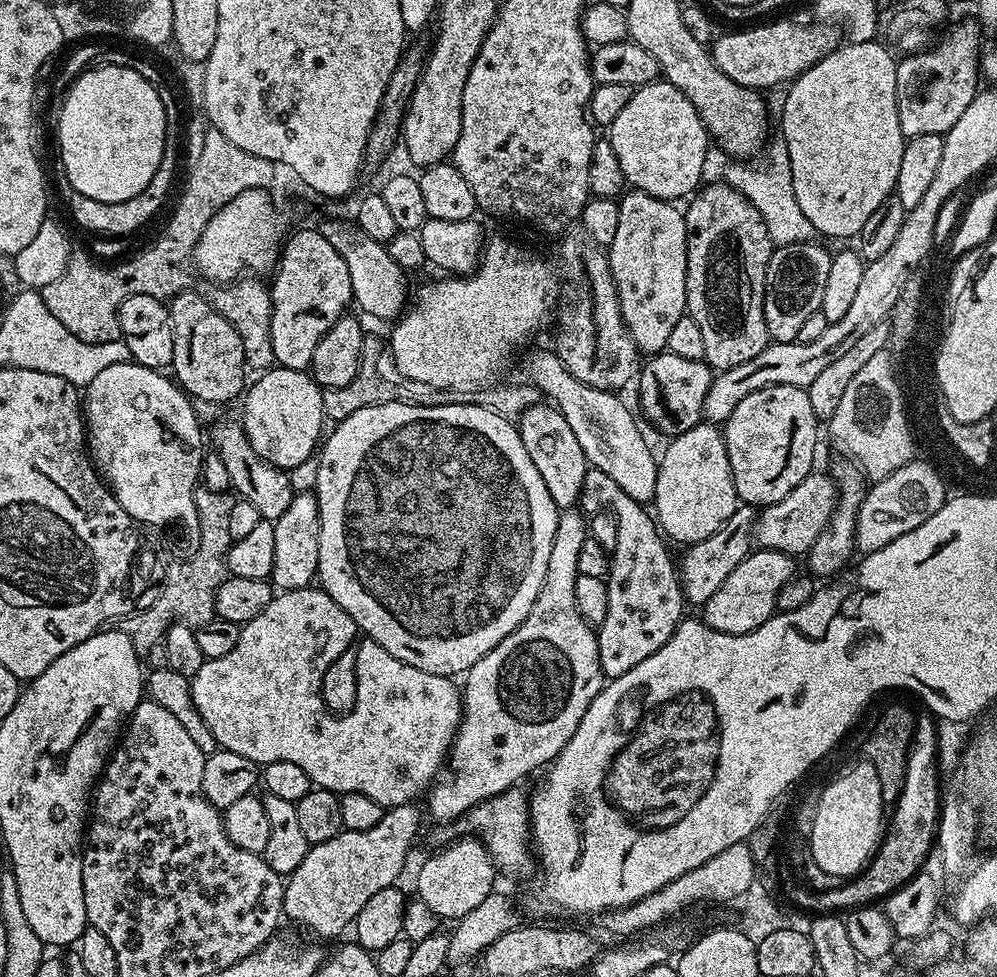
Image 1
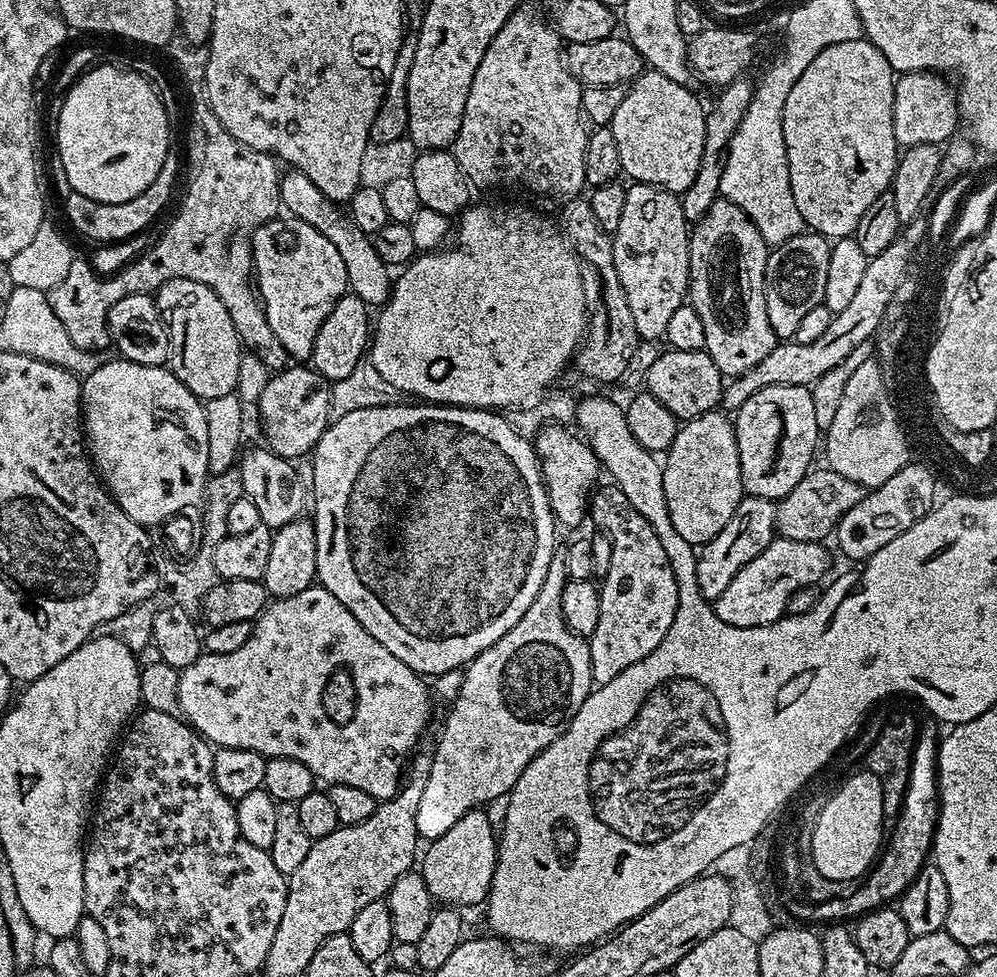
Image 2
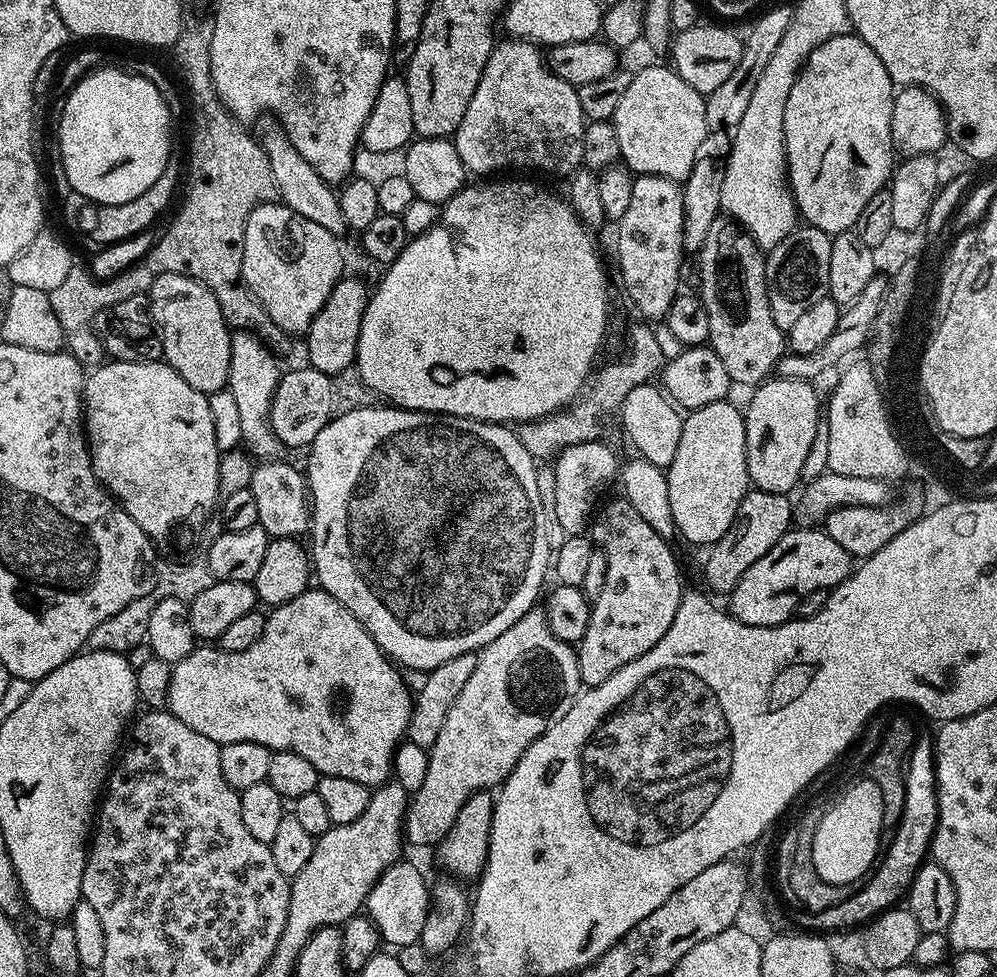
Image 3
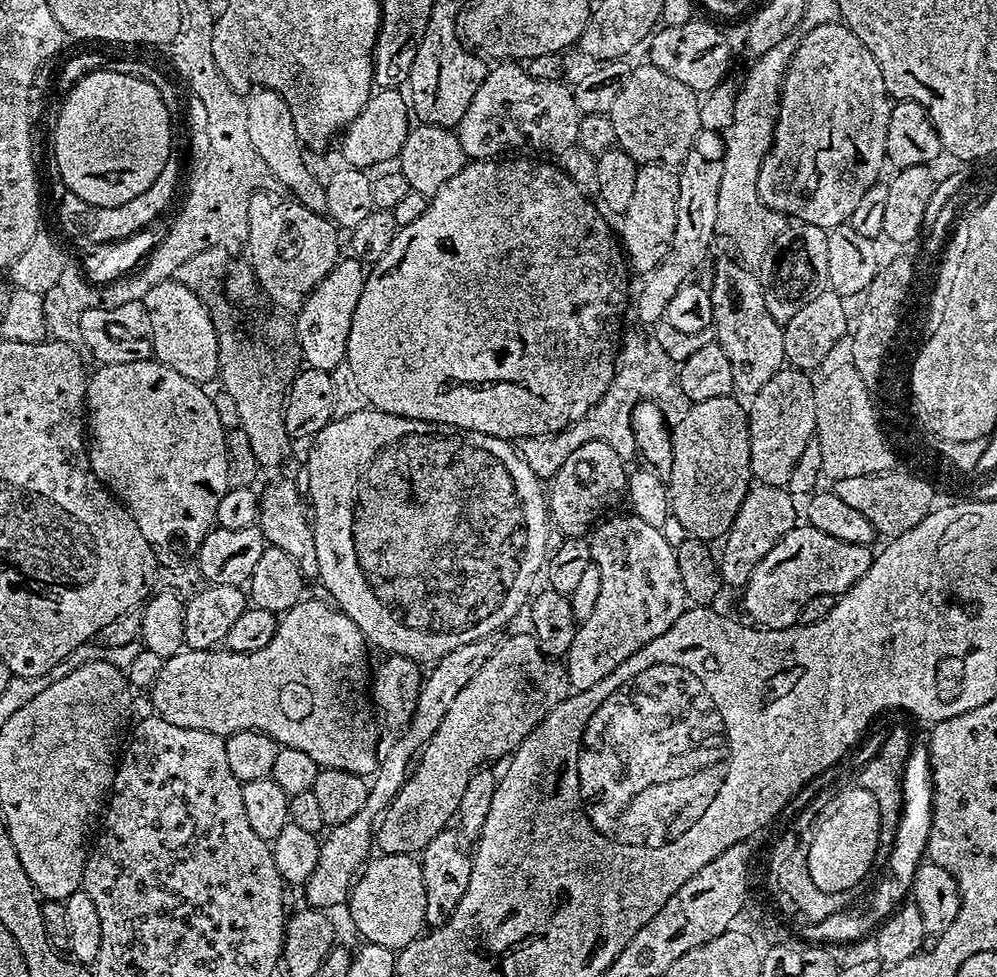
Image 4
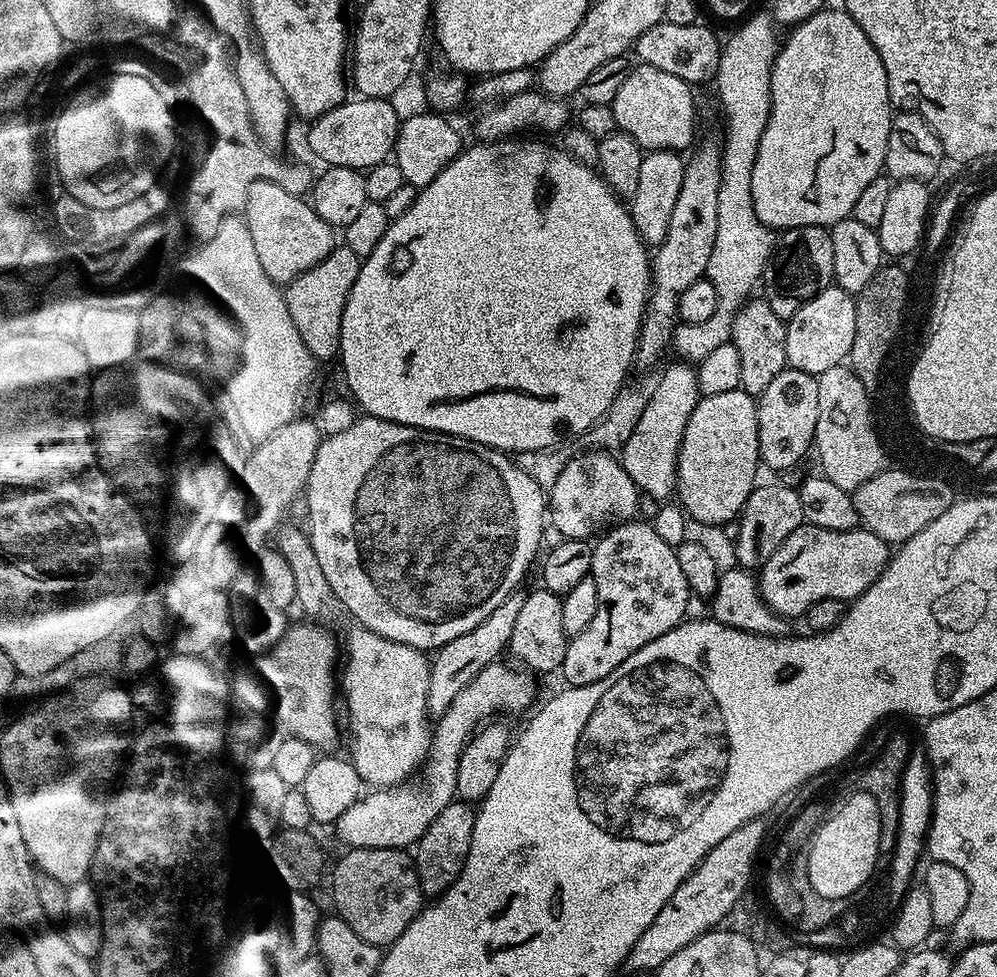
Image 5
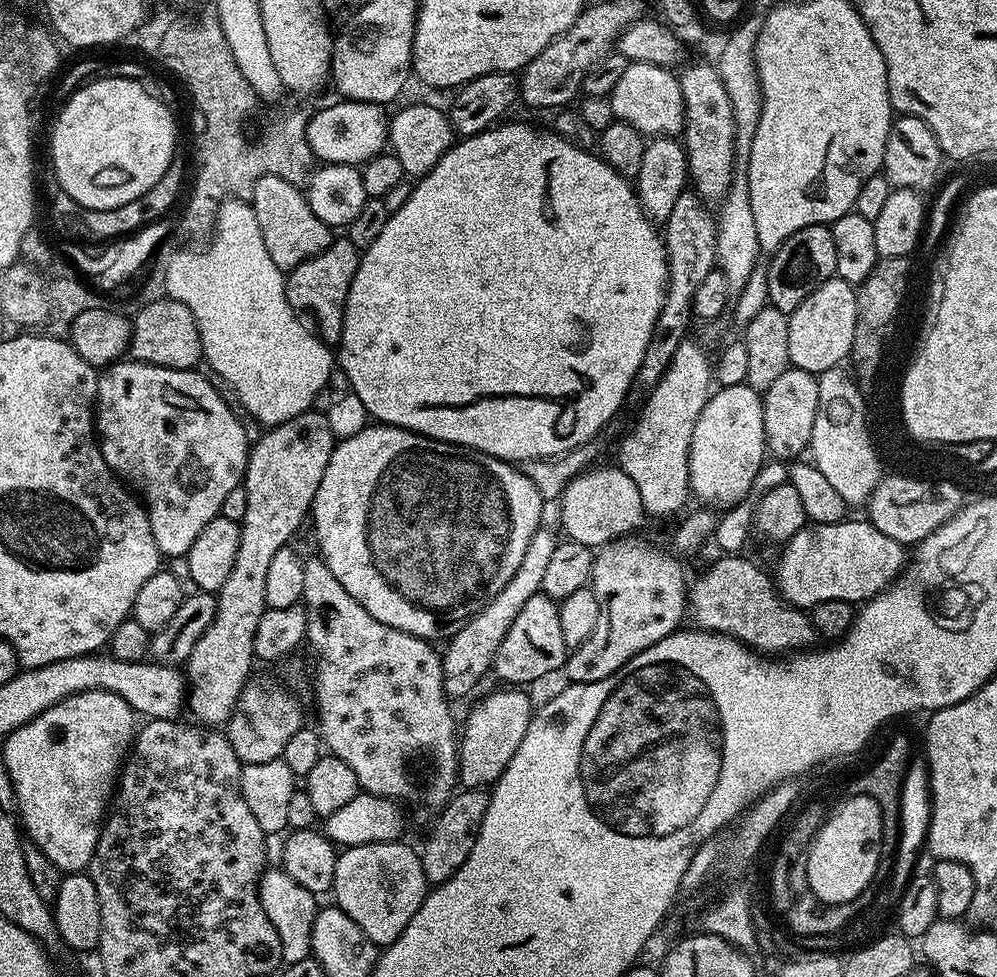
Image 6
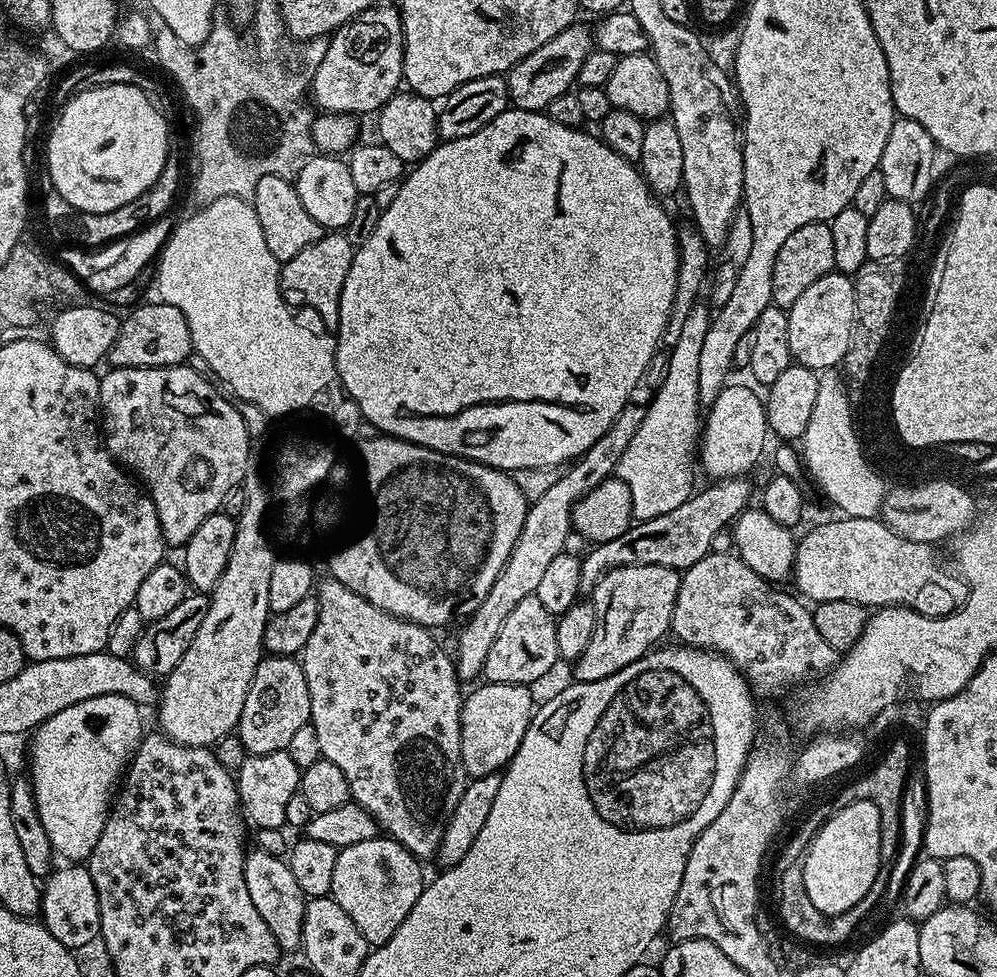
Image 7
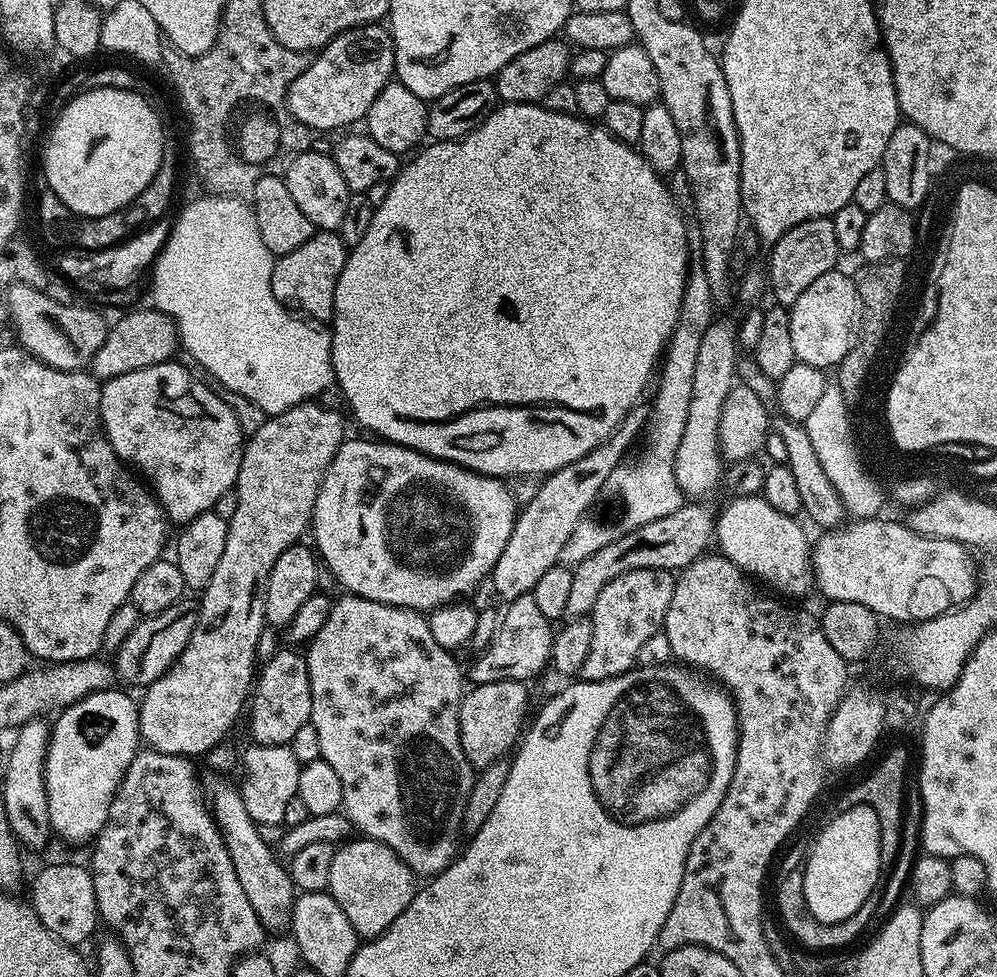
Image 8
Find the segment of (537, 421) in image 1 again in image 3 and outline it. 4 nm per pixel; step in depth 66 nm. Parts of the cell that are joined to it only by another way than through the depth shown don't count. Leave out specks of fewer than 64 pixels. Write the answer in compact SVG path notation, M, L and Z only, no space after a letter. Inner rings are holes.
M597 439L562 449L555 457L554 463L556 469L553 470L552 476L556 481L553 482L552 488L556 493L553 494L552 500L550 496L550 512L554 517L555 527L557 524L562 530L561 533L579 536L589 527L593 519L600 491L611 480L613 483L617 479L618 460L616 464L615 454L604 445L604 442ZM592 507L594 507L593 512Z

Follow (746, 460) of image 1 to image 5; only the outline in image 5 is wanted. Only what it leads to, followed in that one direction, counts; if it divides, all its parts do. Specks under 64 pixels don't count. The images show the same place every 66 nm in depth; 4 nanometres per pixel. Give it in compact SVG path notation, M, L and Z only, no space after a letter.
M785 367L758 397L758 446L763 467L784 472L813 447L818 426L818 379L802 370Z

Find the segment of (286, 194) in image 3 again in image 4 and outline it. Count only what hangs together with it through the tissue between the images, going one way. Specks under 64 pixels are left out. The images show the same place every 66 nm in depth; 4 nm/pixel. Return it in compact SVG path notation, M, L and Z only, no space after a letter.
M255 87L247 95L246 103L246 131L250 133L250 143L271 170L273 181L277 185L280 183L288 191L285 193L302 206L306 206L306 210L327 213L325 181L319 180L304 161L306 149L294 130L294 118L290 114L290 106L286 106L286 98L269 88Z

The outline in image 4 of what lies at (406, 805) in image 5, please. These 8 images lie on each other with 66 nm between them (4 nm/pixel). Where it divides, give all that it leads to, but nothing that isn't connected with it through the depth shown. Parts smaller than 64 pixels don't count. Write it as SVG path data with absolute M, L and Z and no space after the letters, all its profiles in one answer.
M527 635L512 636L500 645L497 643L486 662L479 667L478 674L456 695L438 732L419 753L407 780L375 825L374 844L381 853L407 856L420 854L440 831L453 823L462 802L462 794L466 791L466 782L470 782L472 775L491 765L491 760L515 752L520 743L536 729L536 725L541 724L563 700L568 699L570 689L567 667L559 659L544 653L535 635Z

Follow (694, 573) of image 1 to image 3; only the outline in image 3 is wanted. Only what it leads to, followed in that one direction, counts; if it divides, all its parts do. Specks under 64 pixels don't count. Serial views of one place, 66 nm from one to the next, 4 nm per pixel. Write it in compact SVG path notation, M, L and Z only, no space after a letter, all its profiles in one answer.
M759 490L747 492L743 502L738 506L738 514L730 530L726 530L726 534L722 534L718 543L707 549L708 561L704 564L704 580L714 591L724 592L724 594L732 593L734 586L738 586L738 578L742 578L742 574L746 574L746 570L750 570L750 566L754 566L754 562L758 562L758 558L762 558L762 554L766 554L766 550L770 550L770 546L774 546L774 542L781 540L793 527L794 504L793 501L791 504L788 499L789 497L782 492L761 492Z

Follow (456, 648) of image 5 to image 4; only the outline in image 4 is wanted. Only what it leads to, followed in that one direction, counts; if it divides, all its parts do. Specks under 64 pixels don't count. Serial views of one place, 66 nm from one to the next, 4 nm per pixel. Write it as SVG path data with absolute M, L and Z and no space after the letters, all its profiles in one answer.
M486 638L467 643L465 646L458 646L442 659L435 661L430 674L425 675L416 699L416 708L412 711L412 716L405 727L406 733L396 739L385 752L383 749L377 757L377 768L369 783L366 805L349 821L335 825L323 837L318 854L318 866L314 866L314 874L310 874L308 881L302 885L302 892L311 907L317 910L332 910L335 904L343 905L347 901L353 878L371 857L374 846L372 833L374 823L397 796L398 790L410 774L415 756L423 751L430 738L438 732L438 727L441 726L456 695L474 678L475 674L478 674L479 667L486 662L493 647L493 643Z

